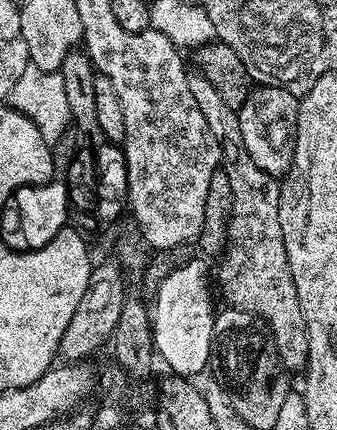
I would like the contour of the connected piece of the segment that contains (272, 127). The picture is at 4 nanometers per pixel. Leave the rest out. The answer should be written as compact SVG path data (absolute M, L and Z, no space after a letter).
M252 86L248 99L238 109L241 121L241 141L249 149L249 157L257 164L257 169L276 177L286 175L293 161L295 134L297 133L297 113L300 96L280 87Z

